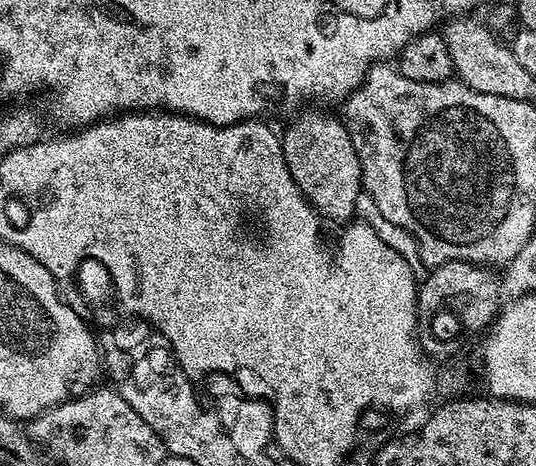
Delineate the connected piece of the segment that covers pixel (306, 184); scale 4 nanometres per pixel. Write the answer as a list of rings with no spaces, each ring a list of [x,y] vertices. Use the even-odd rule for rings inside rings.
[[[304,110],[299,113],[304,115],[297,116],[288,125],[287,132],[282,132],[285,165],[293,181],[299,186],[299,192],[320,216],[350,220],[355,215],[357,195],[363,190],[361,161],[357,157],[357,149],[353,149],[346,122],[339,117],[334,119],[323,111],[326,110]]]

